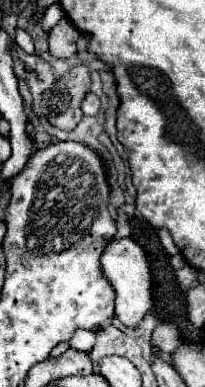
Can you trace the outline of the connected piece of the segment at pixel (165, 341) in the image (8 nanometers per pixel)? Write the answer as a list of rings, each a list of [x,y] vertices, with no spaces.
[[[162,322],[154,334],[152,334],[152,346],[156,346],[158,350],[166,350],[172,352],[176,346],[180,346],[180,332],[172,322]]]

